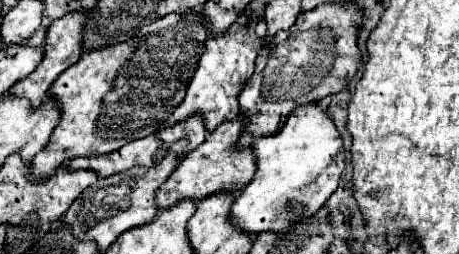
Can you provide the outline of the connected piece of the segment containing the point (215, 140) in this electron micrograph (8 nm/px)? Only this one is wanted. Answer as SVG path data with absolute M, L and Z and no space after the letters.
M238 118L232 122L222 122L222 126L218 126L212 134L208 134L206 140L196 150L192 150L188 156L182 158L182 162L178 162L170 178L156 190L156 206L164 210L164 208L172 208L174 204L186 198L198 202L218 192L240 192L242 186L246 186L246 182L250 182L250 178L256 172L254 152L250 148L248 150L236 148L236 140L242 128L244 122L242 118Z

